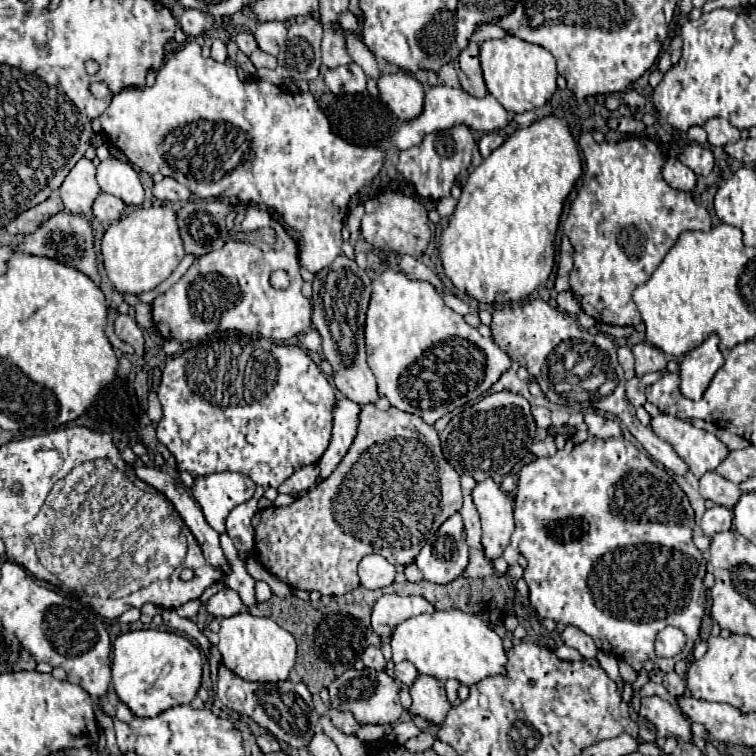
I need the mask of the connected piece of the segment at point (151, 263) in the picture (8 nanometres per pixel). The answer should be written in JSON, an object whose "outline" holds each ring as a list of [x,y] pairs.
{"outline":[[[170,206],[136,208],[108,226],[102,238],[104,270],[112,288],[120,294],[142,294],[164,282],[184,258],[184,248],[178,234],[174,210]]]}

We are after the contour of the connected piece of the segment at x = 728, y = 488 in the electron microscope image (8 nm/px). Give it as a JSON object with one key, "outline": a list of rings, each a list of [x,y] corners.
{"outline":[[[706,472],[702,478],[700,478],[700,494],[720,506],[726,506],[726,508],[734,508],[736,502],[740,500],[740,496],[744,494],[740,490],[738,484],[722,478],[720,474],[716,472]]]}

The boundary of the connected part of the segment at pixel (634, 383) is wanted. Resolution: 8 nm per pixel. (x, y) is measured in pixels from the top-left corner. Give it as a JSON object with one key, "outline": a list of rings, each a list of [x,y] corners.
{"outline":[[[634,376],[632,380],[628,380],[626,382],[626,396],[628,396],[628,400],[638,408],[638,406],[642,406],[644,402],[646,402],[646,396],[644,396],[644,384],[642,384],[642,380],[638,378],[638,376]]]}

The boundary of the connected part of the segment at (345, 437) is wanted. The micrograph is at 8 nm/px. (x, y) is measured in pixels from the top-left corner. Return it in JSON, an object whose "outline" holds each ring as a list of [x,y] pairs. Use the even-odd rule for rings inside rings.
{"outline":[[[342,398],[336,402],[332,413],[332,440],[330,440],[328,450],[324,452],[324,456],[318,462],[322,480],[326,480],[336,470],[340,460],[346,456],[346,452],[356,436],[356,426],[358,426],[358,404],[356,402]]]}

